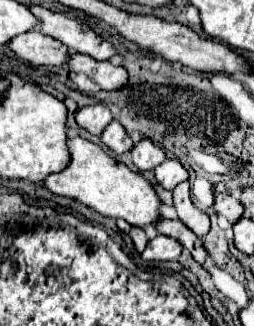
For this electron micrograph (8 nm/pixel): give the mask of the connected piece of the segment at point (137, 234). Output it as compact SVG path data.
M117 219L117 227L119 227L121 231L125 231L125 233L133 239L133 245L135 245L135 249L137 249L139 253L145 249L145 245L147 245L147 235L145 235L143 229L139 229L139 227L135 227L135 225L129 225L129 223L123 221L123 219Z

